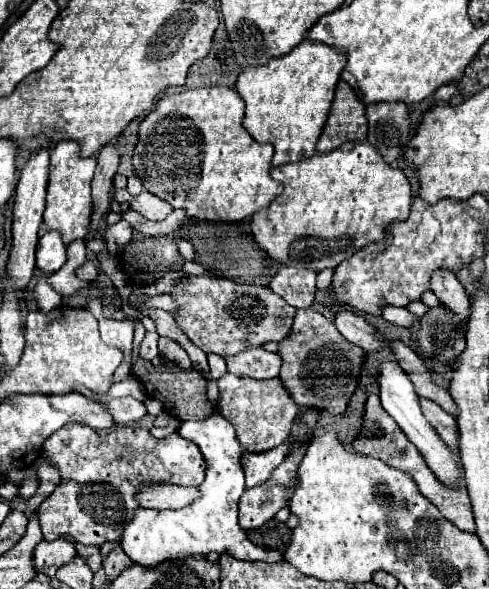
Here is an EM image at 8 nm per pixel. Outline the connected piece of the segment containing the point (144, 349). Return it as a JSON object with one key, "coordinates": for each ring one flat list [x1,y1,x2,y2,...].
{"coordinates":[[147,332,145,338,143,338,143,342,139,344,139,356,141,358,147,358,147,360,155,358,159,354,157,352,157,340,159,340,157,332]]}

